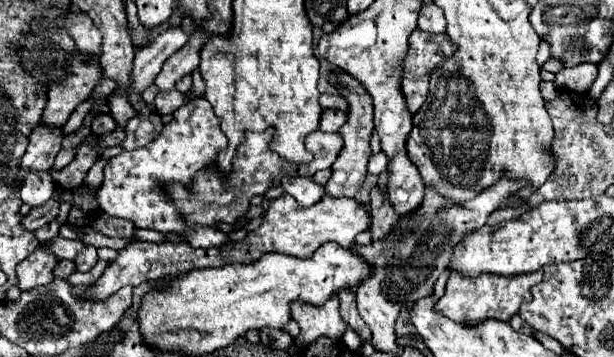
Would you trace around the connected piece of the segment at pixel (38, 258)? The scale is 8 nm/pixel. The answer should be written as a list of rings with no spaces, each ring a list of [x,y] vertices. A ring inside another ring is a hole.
[[[41,245],[35,253],[31,253],[25,261],[17,265],[17,287],[21,291],[29,291],[33,287],[41,287],[53,281],[53,267],[57,257],[47,253],[45,245]]]

